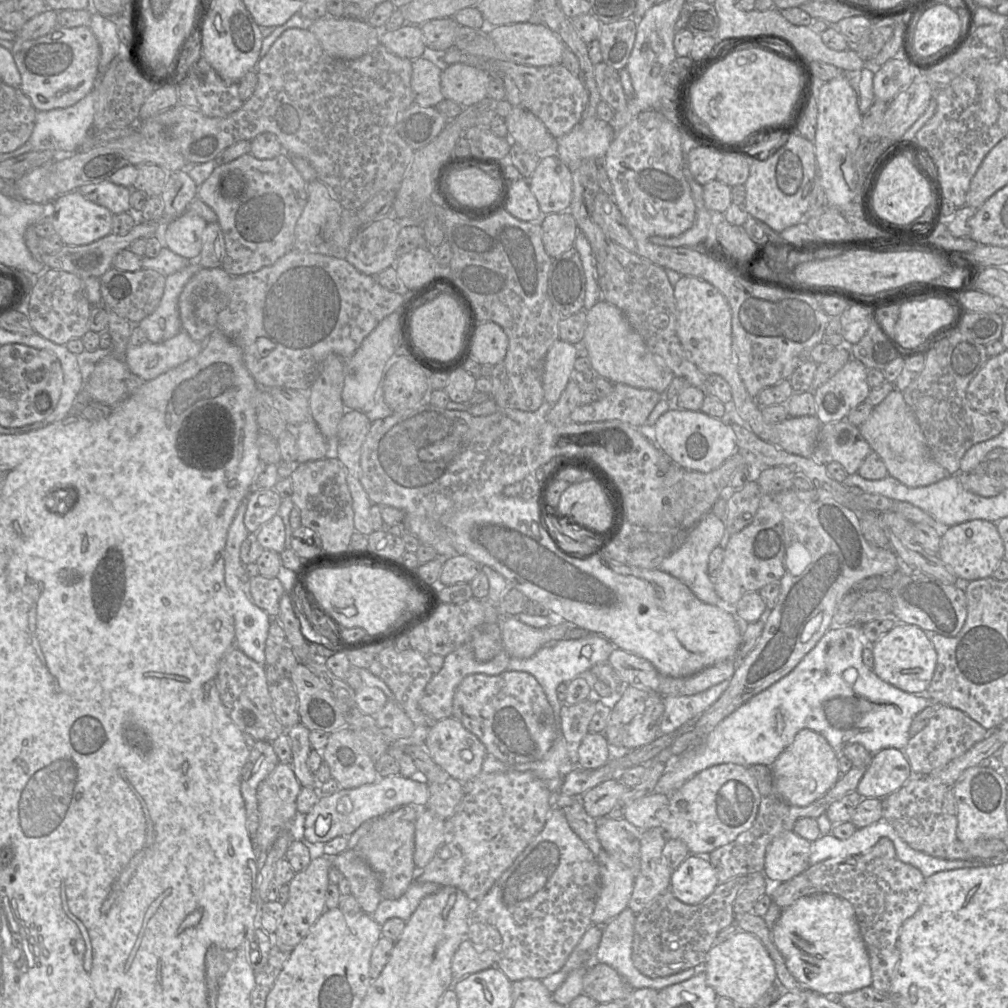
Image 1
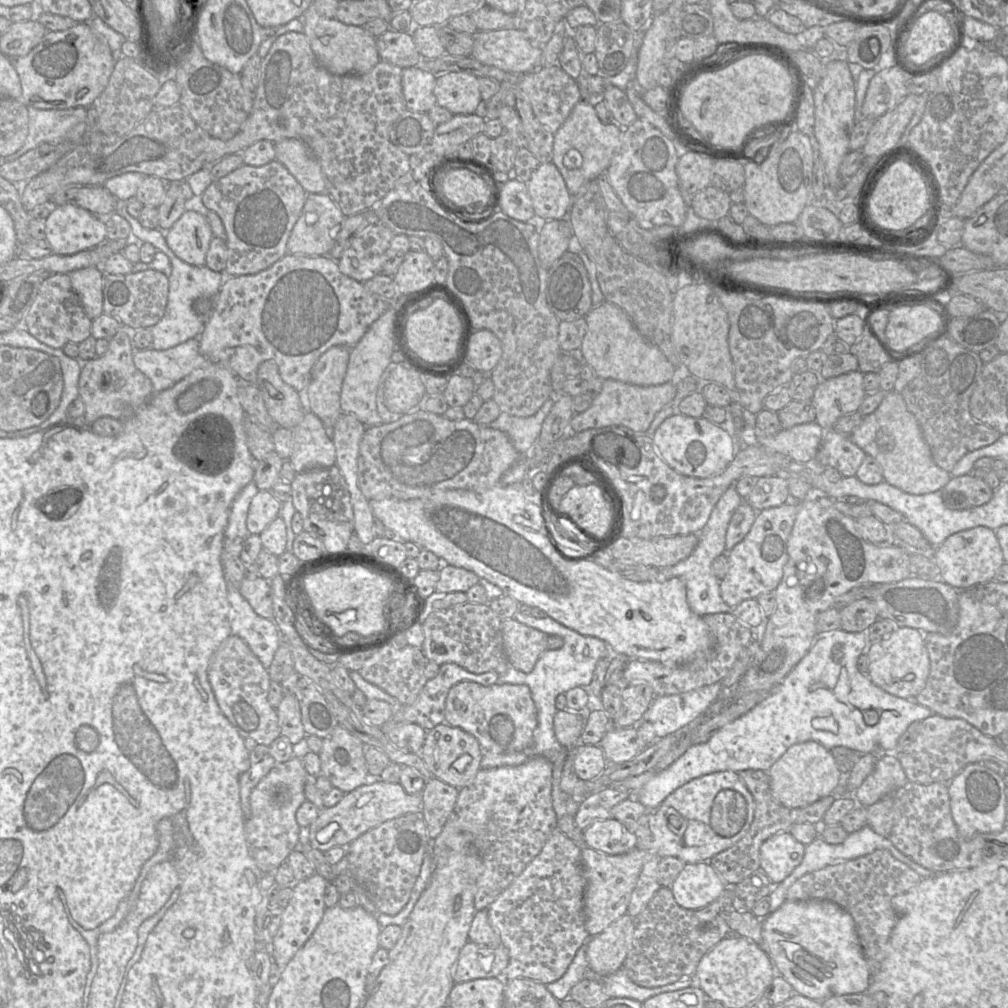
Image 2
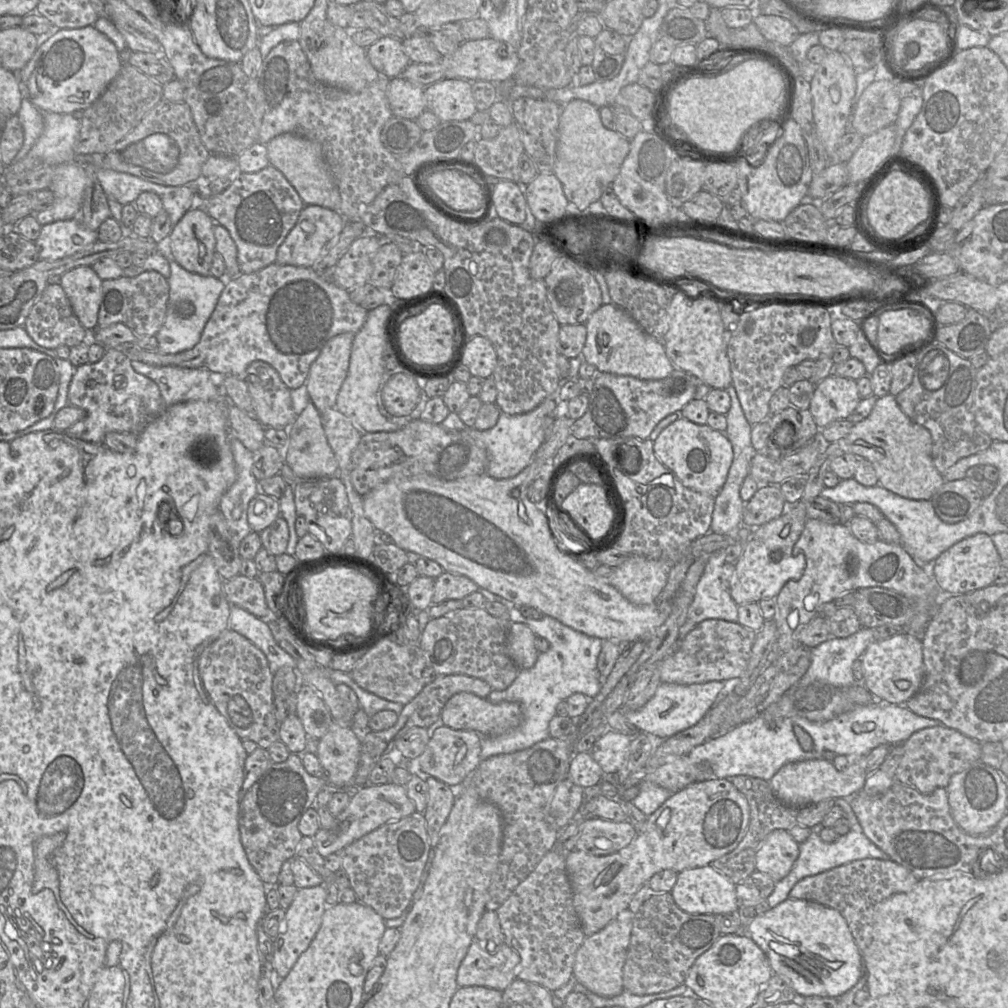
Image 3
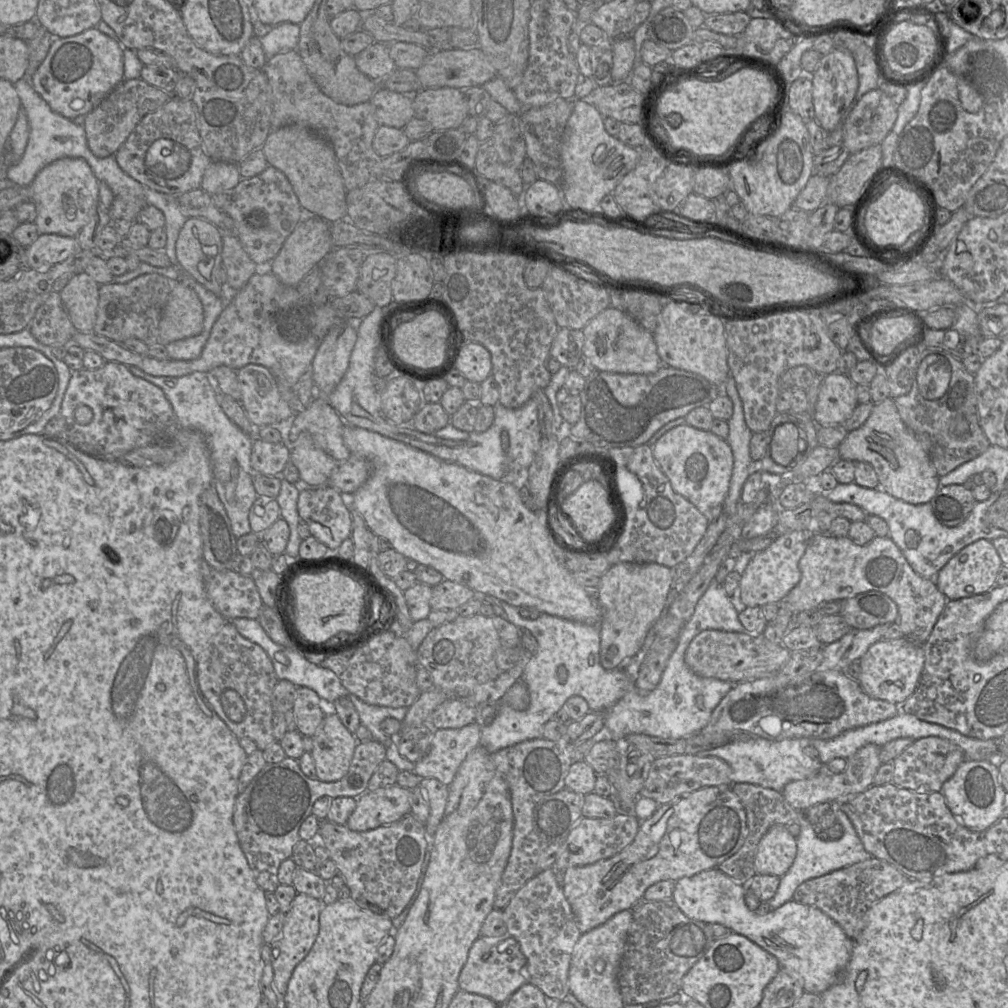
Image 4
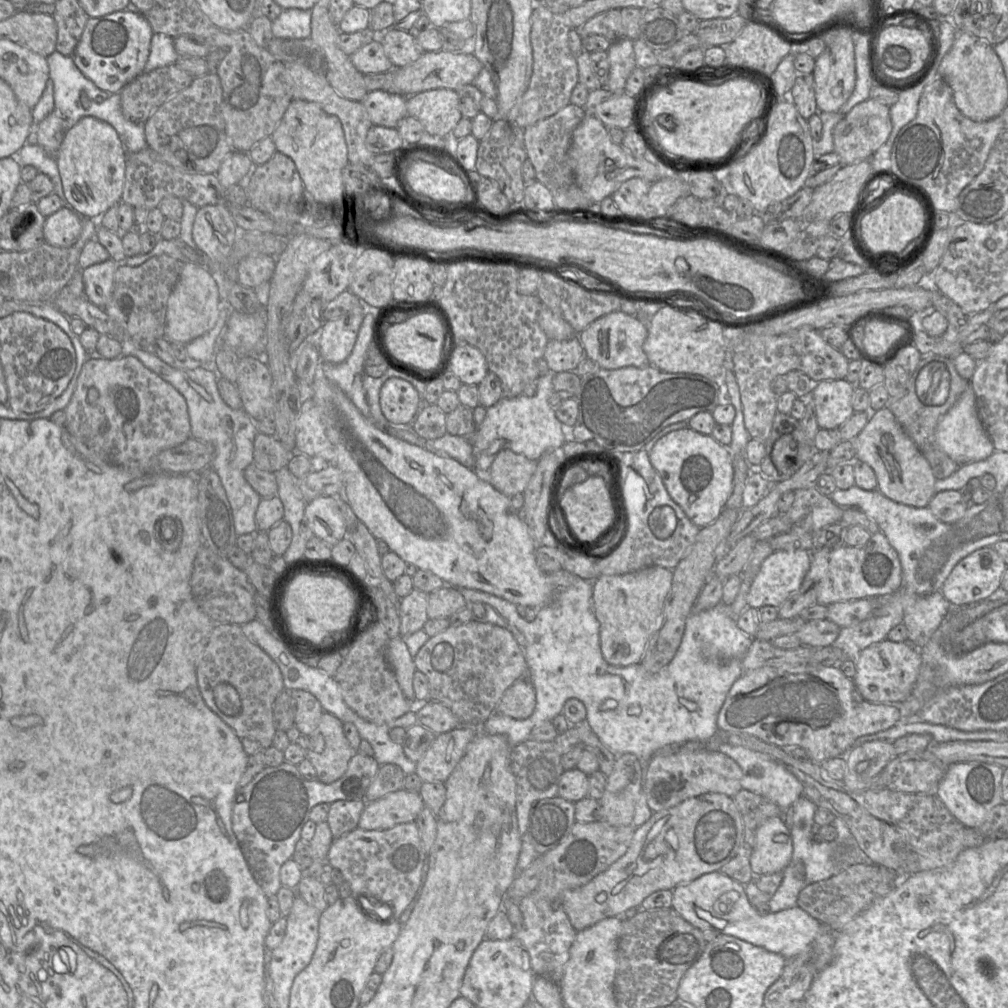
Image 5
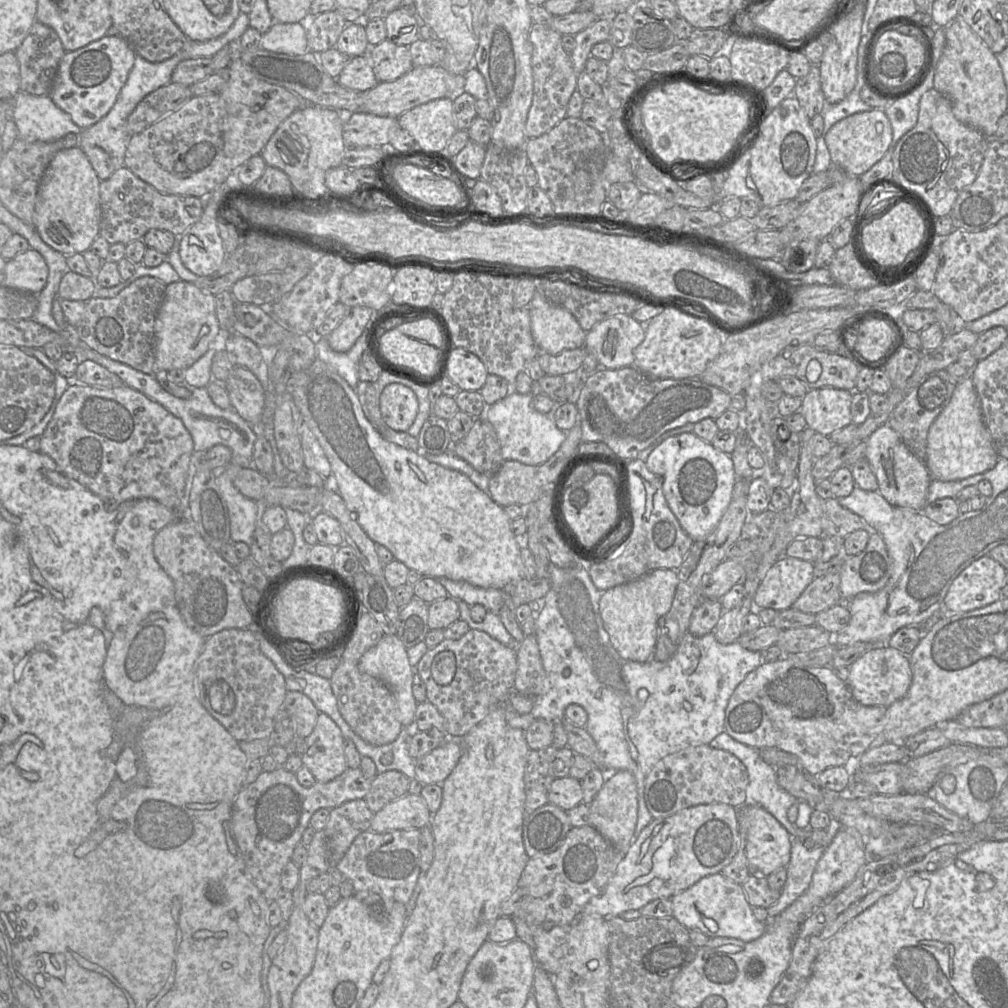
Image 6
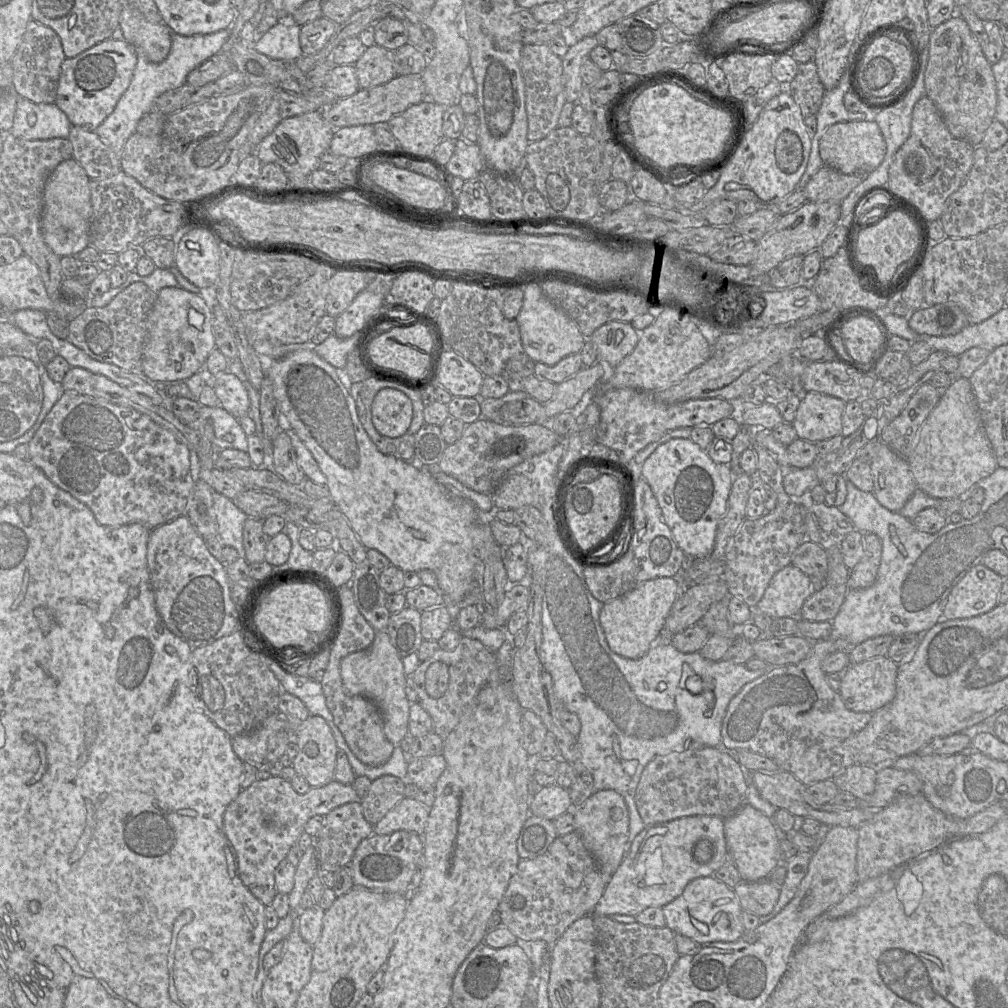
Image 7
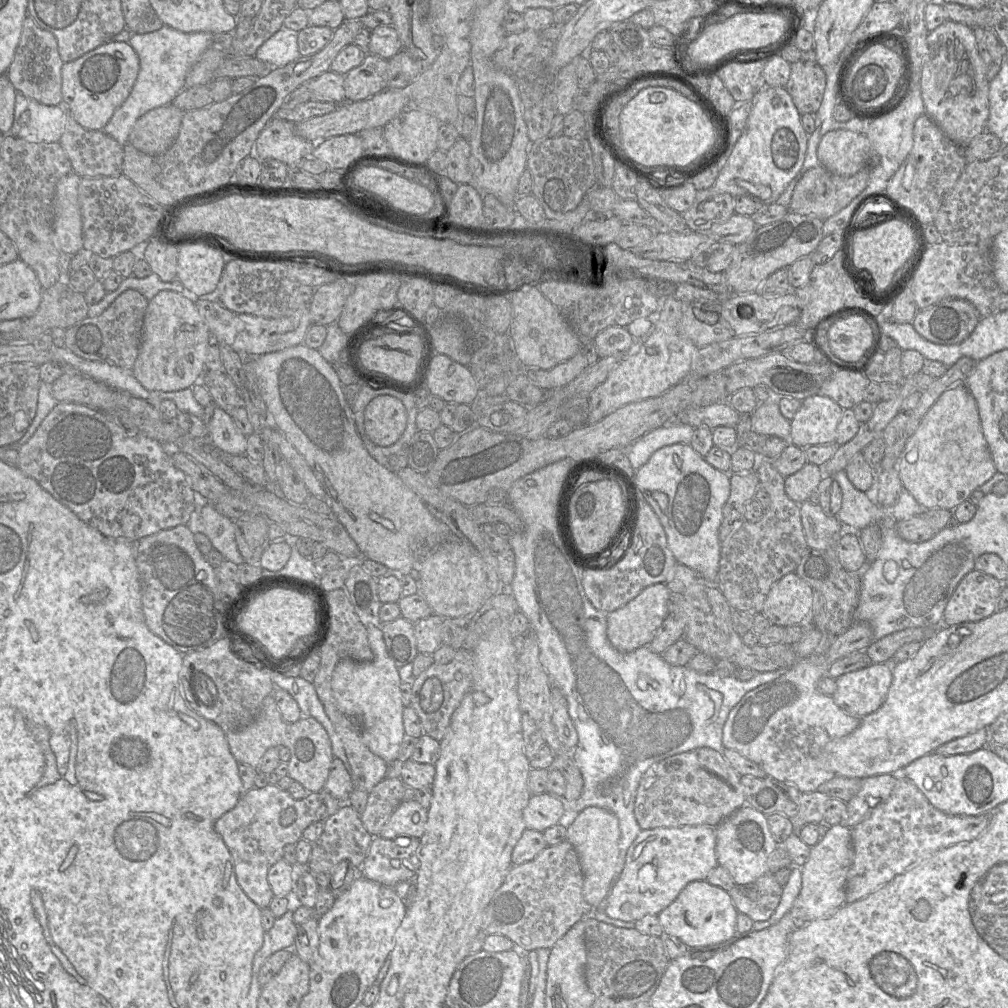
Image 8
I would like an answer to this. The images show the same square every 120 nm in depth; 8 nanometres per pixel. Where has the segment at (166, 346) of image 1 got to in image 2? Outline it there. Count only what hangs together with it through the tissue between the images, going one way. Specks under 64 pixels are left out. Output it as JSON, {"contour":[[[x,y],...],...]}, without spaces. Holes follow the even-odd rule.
{"contour":[[[198,337],[166,350],[149,348],[134,351],[133,363],[149,378],[154,392],[159,393],[211,362],[200,353]]]}

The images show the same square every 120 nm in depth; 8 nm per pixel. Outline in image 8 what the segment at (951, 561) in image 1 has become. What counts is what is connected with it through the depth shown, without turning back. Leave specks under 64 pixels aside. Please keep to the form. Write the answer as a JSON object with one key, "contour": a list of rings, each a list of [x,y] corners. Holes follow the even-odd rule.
{"contour":[[[972,570],[962,578],[943,614],[943,626],[983,620],[998,608],[1004,584],[983,571]]]}

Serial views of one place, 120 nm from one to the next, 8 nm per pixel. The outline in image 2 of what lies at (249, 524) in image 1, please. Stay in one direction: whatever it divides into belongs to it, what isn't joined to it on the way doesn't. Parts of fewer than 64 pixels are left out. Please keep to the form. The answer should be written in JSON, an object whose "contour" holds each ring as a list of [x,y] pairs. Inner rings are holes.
{"contour":[[[259,490],[252,498],[246,519],[250,534],[259,535],[280,514],[280,502],[270,490]]]}

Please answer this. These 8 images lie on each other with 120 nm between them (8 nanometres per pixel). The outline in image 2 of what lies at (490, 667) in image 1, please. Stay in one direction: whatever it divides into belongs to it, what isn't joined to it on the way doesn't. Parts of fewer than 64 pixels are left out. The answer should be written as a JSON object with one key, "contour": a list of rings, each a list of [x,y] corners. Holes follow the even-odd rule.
{"contour":[[[455,663],[440,666],[437,676],[429,679],[412,704],[394,709],[390,724],[413,723],[426,731],[445,722],[445,706],[449,690],[462,681],[483,686],[496,684],[499,674],[486,672],[473,674]]]}

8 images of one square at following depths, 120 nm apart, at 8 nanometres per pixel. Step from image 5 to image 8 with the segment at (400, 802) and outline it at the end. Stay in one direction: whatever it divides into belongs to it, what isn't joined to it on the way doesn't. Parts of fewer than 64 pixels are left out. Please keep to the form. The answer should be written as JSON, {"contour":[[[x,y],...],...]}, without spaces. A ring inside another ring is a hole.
{"contour":[[[415,799],[402,801],[383,826],[380,836],[396,839],[398,836],[421,838],[425,831],[428,810]]]}

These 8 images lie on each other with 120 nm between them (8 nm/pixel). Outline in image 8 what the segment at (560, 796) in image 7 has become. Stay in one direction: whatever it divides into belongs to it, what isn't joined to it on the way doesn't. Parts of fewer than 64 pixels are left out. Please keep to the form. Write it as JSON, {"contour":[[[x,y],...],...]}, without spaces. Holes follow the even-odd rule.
{"contour":[[[548,792],[532,795],[523,811],[526,828],[542,833],[566,817],[563,799]]]}

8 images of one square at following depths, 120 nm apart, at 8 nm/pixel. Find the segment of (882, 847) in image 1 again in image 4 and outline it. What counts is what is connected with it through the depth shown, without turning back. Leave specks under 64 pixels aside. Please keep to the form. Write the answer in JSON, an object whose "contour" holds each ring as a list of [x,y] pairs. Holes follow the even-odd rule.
{"contour":[[[871,857],[863,862],[803,882],[795,890],[792,900],[814,906],[824,912],[854,942],[865,926],[865,915],[870,907],[901,888],[908,880],[908,877],[886,861]]]}

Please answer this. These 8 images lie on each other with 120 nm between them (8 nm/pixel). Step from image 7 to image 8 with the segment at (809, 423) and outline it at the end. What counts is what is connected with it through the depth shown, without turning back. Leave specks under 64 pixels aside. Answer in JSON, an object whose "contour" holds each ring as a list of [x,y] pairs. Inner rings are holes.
{"contour":[[[816,394],[802,400],[791,420],[790,442],[801,448],[836,442],[843,411],[828,396]]]}

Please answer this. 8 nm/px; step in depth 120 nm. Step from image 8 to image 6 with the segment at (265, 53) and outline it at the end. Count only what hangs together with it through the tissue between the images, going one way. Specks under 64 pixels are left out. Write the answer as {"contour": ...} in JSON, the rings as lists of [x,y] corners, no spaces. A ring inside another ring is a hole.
{"contour":[[[274,22],[270,29],[262,34],[260,48],[275,53],[304,55],[309,52],[306,23]]]}

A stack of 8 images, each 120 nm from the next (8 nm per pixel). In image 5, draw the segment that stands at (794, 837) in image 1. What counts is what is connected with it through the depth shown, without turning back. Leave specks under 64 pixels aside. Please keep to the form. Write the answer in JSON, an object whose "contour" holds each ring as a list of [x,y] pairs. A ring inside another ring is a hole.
{"contour":[[[780,817],[765,820],[755,832],[750,867],[755,877],[782,873],[793,854],[791,829]]]}

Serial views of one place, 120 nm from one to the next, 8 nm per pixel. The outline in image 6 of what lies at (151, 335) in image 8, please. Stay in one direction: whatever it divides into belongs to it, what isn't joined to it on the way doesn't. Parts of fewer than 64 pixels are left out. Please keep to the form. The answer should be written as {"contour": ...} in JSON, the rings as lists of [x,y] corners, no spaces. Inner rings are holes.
{"contour":[[[183,280],[168,284],[154,326],[155,371],[187,369],[211,348],[219,330],[215,295]]]}

